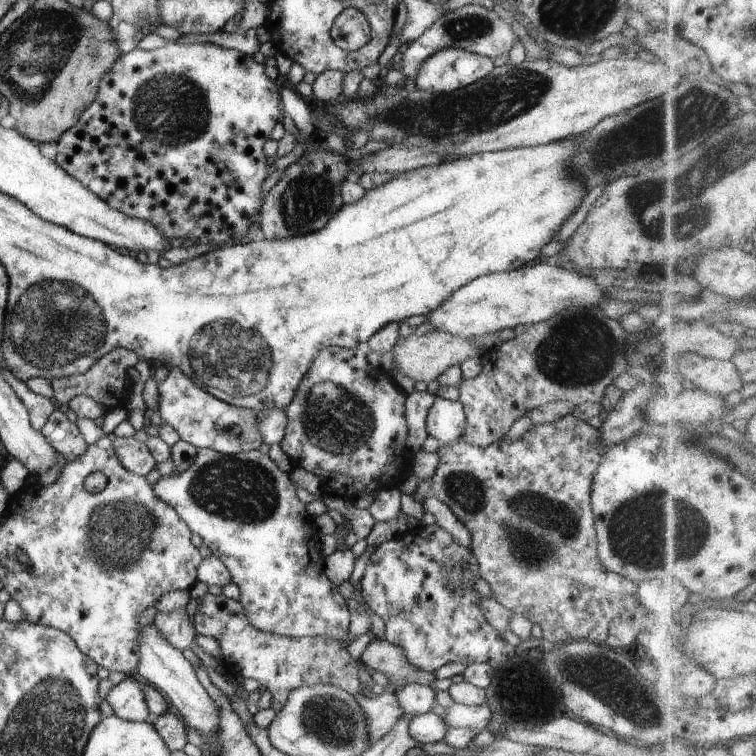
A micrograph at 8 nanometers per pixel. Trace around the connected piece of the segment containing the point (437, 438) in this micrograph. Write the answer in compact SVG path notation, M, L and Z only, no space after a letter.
M437 397L427 414L430 442L443 446L455 442L466 430L466 412L460 401Z

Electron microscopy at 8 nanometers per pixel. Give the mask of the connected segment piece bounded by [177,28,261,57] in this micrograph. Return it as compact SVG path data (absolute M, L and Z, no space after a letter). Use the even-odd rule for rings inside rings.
M254 28L238 33L227 33L222 30L215 33L183 34L177 42L180 44L218 44L222 48L238 50L238 52L252 57L261 46L258 44Z

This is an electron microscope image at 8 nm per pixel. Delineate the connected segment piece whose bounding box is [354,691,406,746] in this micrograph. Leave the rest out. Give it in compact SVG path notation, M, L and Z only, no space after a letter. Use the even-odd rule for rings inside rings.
M390 691L378 694L358 694L354 696L366 716L366 724L368 724L368 740L370 746L374 746L376 742L380 742L380 738L386 736L394 726L396 720L406 714L398 702L395 693Z

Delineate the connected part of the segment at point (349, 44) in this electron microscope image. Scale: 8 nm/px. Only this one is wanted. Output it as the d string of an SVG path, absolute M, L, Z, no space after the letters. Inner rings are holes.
M348 7L334 19L330 36L336 46L347 51L355 51L370 40L372 29L360 10Z

